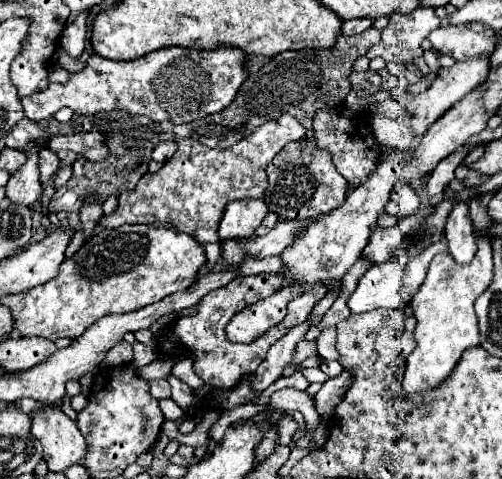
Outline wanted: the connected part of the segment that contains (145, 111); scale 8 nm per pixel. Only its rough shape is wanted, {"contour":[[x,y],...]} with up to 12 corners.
{"contour":[[244,50],[92,54],[22,98],[34,122],[126,110],[194,122],[230,106]]}

